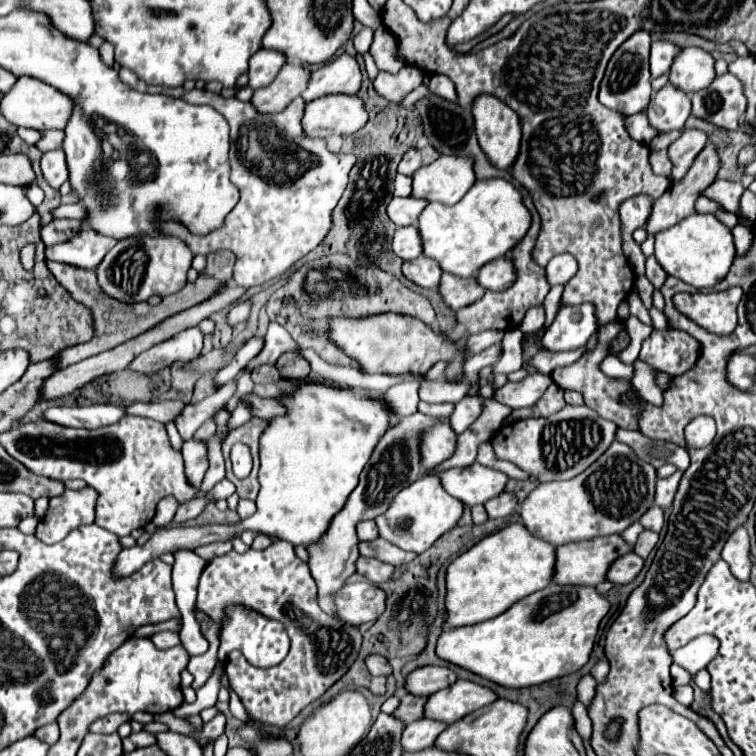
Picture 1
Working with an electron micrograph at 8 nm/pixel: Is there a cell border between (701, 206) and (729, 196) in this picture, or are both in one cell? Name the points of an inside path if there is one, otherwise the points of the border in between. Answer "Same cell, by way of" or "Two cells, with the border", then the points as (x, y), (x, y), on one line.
Two cells, with the border (704, 194), (706, 197), (710, 197), (710, 199), (714, 199), (714, 201), (717, 201), (717, 204), (721, 204), (724, 211)

